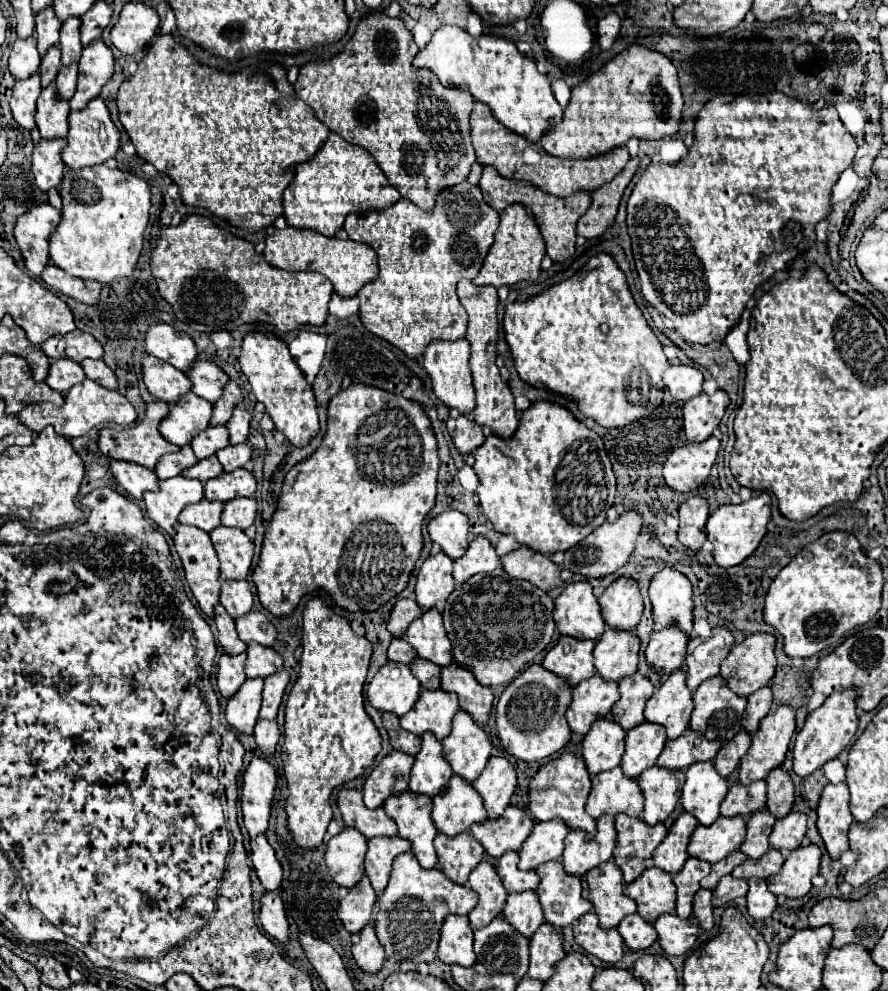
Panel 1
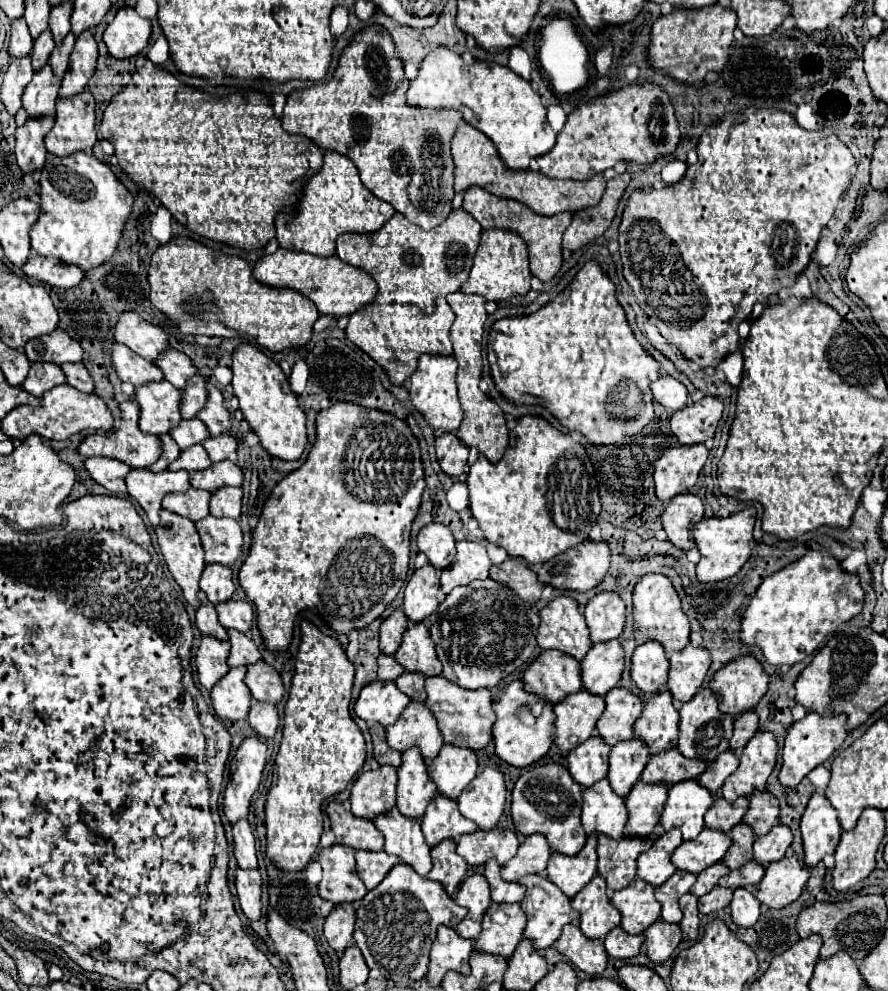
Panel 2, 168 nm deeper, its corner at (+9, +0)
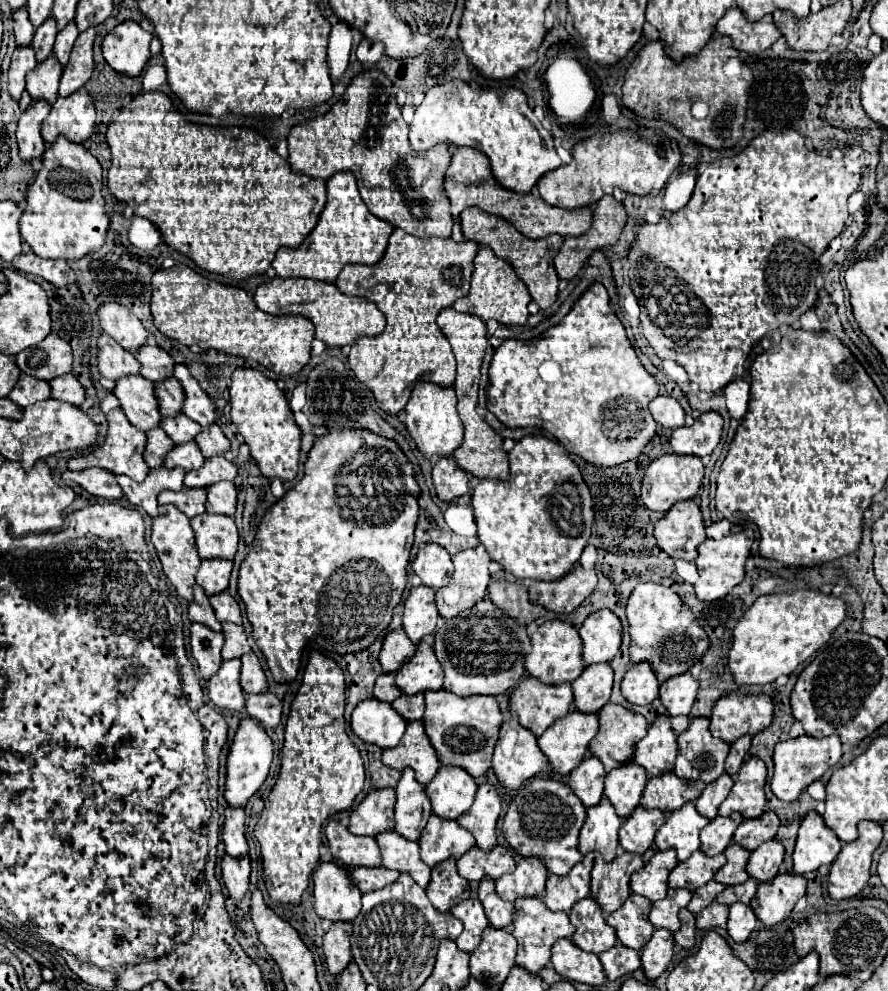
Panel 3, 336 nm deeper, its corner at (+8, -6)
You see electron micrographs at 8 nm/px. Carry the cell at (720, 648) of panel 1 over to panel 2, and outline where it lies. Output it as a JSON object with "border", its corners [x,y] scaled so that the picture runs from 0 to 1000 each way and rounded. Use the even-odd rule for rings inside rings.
{"border":[[[774,650],[769,656],[753,658],[751,664],[756,668],[751,696],[758,700],[760,708],[769,710],[789,694],[801,672],[801,660],[796,654],[783,654]]]}

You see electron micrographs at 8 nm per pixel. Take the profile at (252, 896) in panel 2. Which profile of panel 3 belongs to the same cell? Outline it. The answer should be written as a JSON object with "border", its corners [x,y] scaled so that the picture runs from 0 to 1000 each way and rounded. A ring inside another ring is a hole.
{"border":[[[252,862],[248,876],[250,876],[250,888],[259,904],[264,908],[270,908],[282,894],[282,866],[279,864],[264,866],[259,862]]]}

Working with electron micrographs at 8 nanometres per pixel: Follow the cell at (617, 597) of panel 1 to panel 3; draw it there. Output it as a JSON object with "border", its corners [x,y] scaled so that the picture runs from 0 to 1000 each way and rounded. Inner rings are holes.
{"border":[[[673,616],[664,620],[658,630],[651,636],[655,644],[655,666],[658,672],[687,668],[696,654],[700,644],[700,630],[687,616]]]}

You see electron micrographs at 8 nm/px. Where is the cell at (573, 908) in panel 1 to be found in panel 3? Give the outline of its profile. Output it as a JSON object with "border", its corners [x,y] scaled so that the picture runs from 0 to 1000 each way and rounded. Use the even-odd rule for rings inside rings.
{"border":[[[583,906],[579,910],[579,928],[577,928],[577,945],[583,949],[581,975],[604,983],[619,969],[619,957],[631,947],[642,947],[646,942],[646,934],[640,928],[637,920],[617,918],[608,906]]]}

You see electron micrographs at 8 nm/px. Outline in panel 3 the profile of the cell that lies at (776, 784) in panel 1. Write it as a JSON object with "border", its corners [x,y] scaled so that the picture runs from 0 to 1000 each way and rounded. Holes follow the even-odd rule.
{"border":[[[860,819],[854,827],[851,825],[836,827],[836,831],[827,840],[827,850],[840,856],[842,860],[849,860],[849,856],[854,856],[856,852],[872,848],[876,834],[878,834],[876,823],[872,819]]]}

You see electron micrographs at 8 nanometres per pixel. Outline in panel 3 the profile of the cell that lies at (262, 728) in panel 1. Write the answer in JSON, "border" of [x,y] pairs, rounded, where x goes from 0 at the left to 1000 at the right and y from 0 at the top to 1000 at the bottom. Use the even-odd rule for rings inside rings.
{"border":[[[306,698],[277,702],[277,718],[282,725],[291,727],[297,735],[311,735],[315,731],[318,708]]]}

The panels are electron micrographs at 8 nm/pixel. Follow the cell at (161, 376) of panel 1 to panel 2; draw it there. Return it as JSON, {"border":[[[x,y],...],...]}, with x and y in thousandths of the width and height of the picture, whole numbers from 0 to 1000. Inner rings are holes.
{"border":[[[130,347],[125,363],[134,381],[150,390],[163,390],[163,385],[181,385],[186,381],[172,365],[154,359],[143,349]]]}

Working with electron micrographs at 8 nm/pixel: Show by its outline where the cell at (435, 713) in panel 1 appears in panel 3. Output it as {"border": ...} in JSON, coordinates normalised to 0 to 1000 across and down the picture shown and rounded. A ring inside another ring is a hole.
{"border":[[[471,727],[457,733],[457,739],[446,755],[430,759],[430,769],[437,775],[450,777],[450,779],[455,775],[464,775],[473,791],[482,791],[495,775],[491,759],[475,735],[475,729]]]}

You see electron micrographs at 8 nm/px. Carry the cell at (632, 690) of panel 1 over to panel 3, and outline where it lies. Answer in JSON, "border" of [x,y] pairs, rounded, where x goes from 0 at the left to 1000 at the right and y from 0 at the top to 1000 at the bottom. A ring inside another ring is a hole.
{"border":[[[682,710],[673,718],[673,729],[676,737],[662,751],[662,757],[680,771],[682,779],[687,779],[712,767],[718,747],[730,739],[730,729],[723,720],[696,710]]]}

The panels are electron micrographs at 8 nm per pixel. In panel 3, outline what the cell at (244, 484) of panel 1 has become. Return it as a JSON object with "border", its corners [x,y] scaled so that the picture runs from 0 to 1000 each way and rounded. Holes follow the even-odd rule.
{"border":[[[239,460],[232,462],[227,472],[212,476],[207,488],[212,492],[232,492],[245,484],[264,484],[266,478],[266,470],[259,464],[255,464],[252,460]]]}

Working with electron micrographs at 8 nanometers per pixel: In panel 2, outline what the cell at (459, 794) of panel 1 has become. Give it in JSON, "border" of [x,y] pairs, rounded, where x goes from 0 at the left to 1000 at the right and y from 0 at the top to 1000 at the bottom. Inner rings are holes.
{"border":[[[490,801],[488,809],[483,809],[472,829],[483,854],[490,854],[501,846],[515,848],[519,842],[537,838],[537,831],[533,831],[517,819],[515,809],[506,809],[506,805],[497,805],[497,801]]]}

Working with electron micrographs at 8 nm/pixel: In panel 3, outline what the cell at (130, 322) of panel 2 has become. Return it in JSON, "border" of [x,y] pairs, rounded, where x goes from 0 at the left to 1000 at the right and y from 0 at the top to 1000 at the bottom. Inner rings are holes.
{"border":[[[117,305],[108,315],[113,321],[113,331],[137,351],[153,355],[164,345],[164,331],[142,309],[135,309],[133,305]]]}

